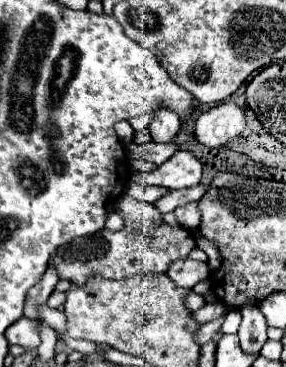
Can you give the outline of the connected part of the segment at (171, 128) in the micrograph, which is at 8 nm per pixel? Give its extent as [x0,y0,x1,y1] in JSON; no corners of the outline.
[150,109,180,143]

